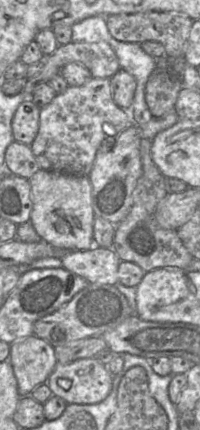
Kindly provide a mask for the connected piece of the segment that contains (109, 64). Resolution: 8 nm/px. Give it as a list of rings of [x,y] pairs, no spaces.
[[[71,41],[65,45],[58,45],[53,54],[43,59],[42,69],[27,79],[22,93],[31,98],[38,85],[49,83],[66,64],[71,62],[85,66],[94,78],[110,79],[120,69],[116,53],[107,42]]]

